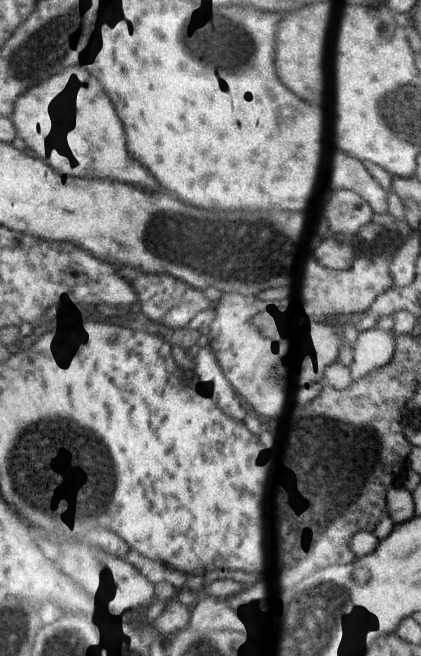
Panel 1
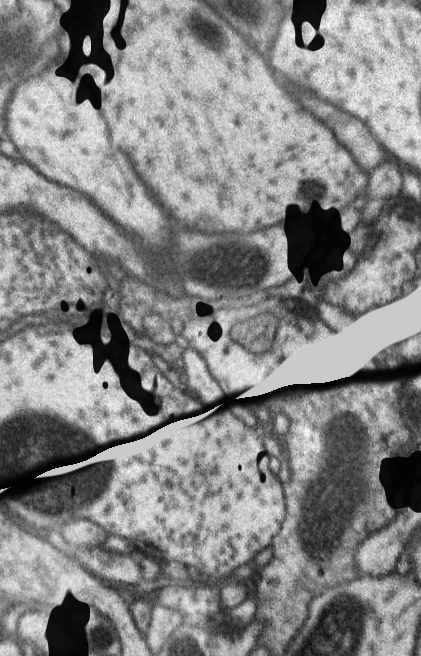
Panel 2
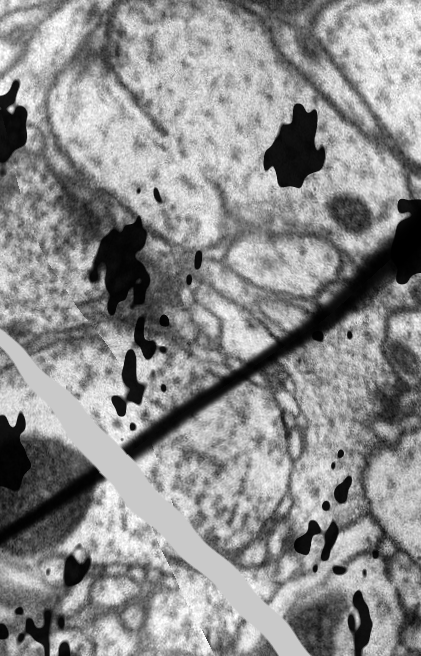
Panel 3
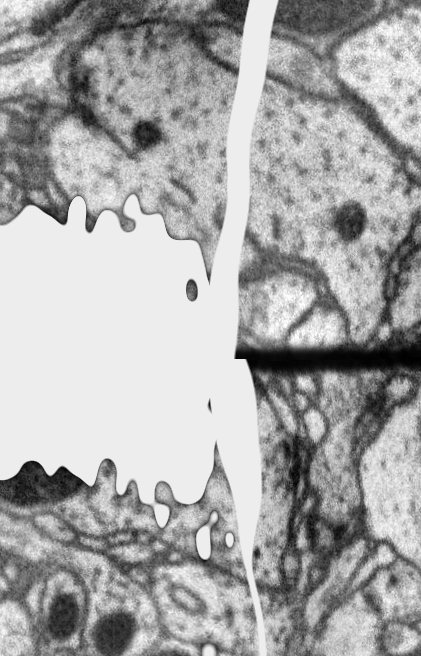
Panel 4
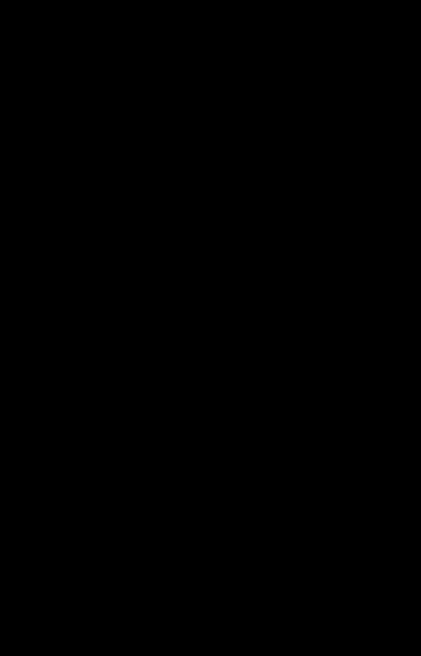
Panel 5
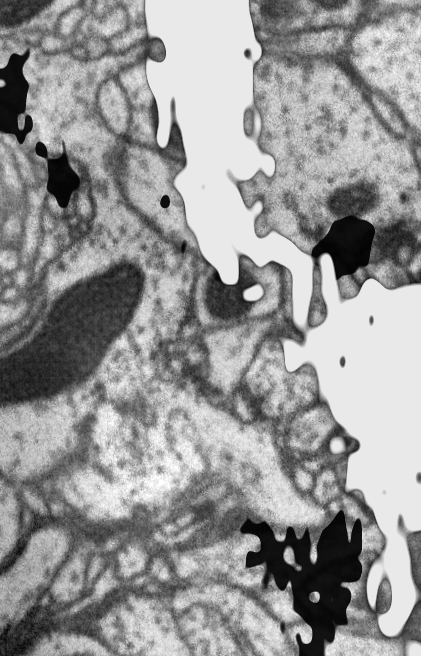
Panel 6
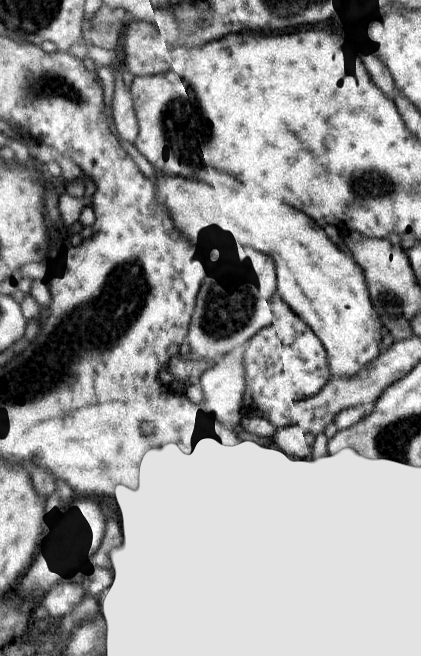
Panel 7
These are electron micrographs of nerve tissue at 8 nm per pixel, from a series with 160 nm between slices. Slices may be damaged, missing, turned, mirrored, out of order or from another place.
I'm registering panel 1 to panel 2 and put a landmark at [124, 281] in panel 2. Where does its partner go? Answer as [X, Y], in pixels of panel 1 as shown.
[159, 266]

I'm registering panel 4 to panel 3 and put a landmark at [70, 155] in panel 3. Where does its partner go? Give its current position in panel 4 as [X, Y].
[41, 182]

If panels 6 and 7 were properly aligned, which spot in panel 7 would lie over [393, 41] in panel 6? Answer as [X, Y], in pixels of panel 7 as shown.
[390, 30]

